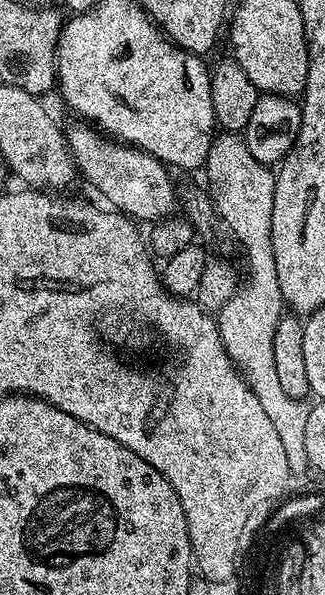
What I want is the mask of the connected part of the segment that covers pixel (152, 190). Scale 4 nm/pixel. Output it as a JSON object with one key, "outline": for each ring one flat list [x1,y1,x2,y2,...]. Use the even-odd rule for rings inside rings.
{"outline":[[72,121,66,127,68,151,76,163,81,180,85,179,92,187,100,190,104,199,109,199,115,210,121,211,133,221,167,219,177,210,178,187,172,184,169,168,150,153,138,147,130,147,99,130,93,129,83,121]]}

